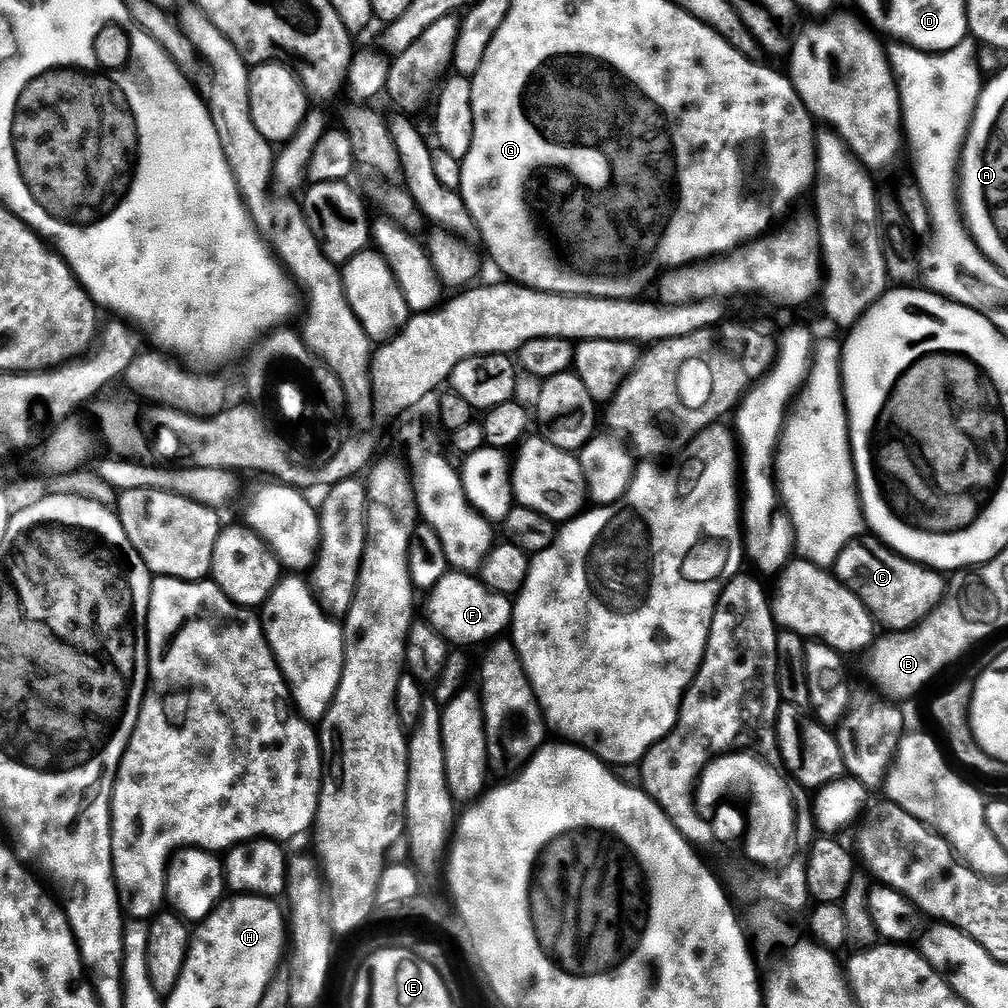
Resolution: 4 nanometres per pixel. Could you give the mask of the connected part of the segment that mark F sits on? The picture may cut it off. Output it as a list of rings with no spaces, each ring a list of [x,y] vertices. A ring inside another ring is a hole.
[[[448,571],[427,598],[428,616],[433,624],[431,627],[453,645],[480,644],[483,640],[492,642],[503,637],[511,629],[513,601],[500,592],[492,592],[483,580],[467,572]]]

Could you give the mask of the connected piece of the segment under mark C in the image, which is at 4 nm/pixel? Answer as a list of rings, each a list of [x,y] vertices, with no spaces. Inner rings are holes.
[[[883,542],[872,545],[860,543],[853,543],[844,552],[834,567],[835,575],[863,597],[865,604],[875,610],[879,619],[883,623],[885,620],[892,630],[906,632],[923,624],[945,603],[945,577],[935,568],[925,568],[922,564],[899,556]]]

